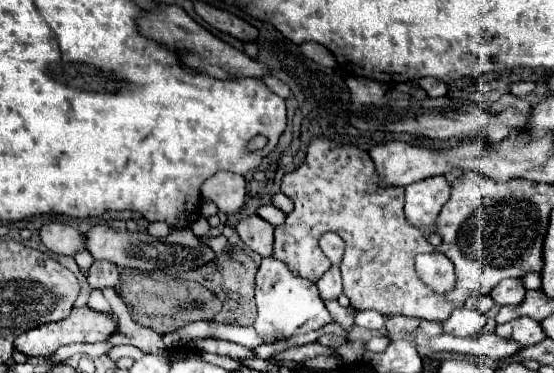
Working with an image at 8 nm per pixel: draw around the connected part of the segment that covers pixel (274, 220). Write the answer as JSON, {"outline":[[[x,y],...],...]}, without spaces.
{"outline":[[[263,205],[257,215],[259,215],[261,219],[265,219],[267,223],[271,223],[273,227],[277,227],[277,225],[281,225],[281,223],[285,221],[285,213],[283,213],[281,209],[273,207],[273,205]]]}

